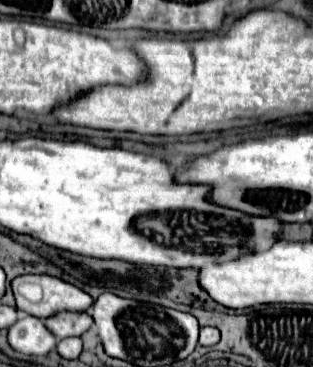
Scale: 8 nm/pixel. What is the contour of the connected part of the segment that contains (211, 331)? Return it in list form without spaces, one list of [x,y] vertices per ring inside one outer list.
[[[202,327],[200,329],[200,345],[212,347],[220,341],[220,331],[216,327]]]

